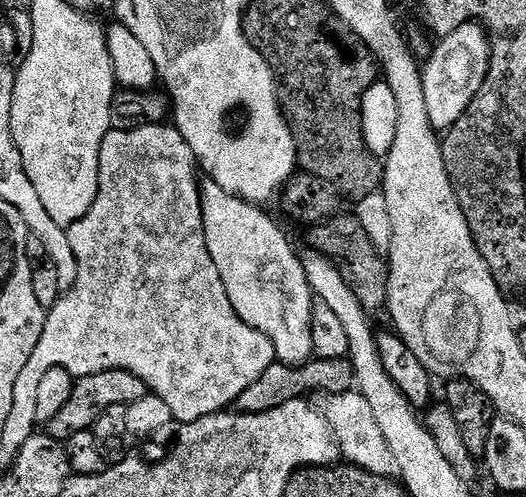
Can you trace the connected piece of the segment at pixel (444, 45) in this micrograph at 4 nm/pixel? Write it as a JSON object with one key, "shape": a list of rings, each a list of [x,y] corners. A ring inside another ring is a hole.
{"shape":[[[478,23],[461,25],[436,43],[439,44],[436,47],[434,44],[433,50],[426,56],[427,64],[424,62],[421,67],[425,113],[435,132],[446,133],[462,117],[465,109],[469,109],[473,97],[477,97],[477,89],[485,85],[491,64],[491,43],[487,39],[487,32]]]}

